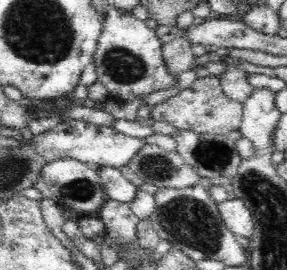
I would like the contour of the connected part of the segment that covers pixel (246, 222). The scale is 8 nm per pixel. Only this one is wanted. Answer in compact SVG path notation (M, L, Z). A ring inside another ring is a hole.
M240 198L226 199L218 204L218 209L227 228L235 236L244 236L248 239L252 237L255 226L254 216Z

